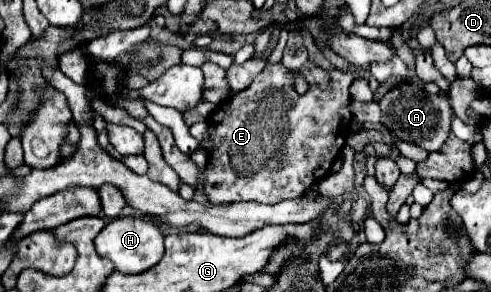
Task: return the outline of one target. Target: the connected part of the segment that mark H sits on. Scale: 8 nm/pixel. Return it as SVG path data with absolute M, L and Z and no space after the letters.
M123 217L109 221L95 239L95 247L101 257L107 257L115 263L115 269L121 273L143 273L157 265L163 257L163 233L151 219Z

